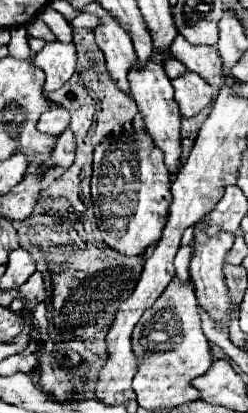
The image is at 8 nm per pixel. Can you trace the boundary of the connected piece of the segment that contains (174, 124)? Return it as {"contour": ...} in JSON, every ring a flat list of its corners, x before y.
{"contour":[[150,61,146,67,142,67,138,71,130,71,128,81,130,81,132,99,136,101,140,113,142,113,142,119,144,119,148,135,152,137,154,145,164,153,168,171,170,173,178,173,180,167,182,167,182,163,180,163,180,155,182,155,180,121,182,121,182,115,180,115,178,103,174,101,174,93,172,93,172,85,170,85,168,75,164,73,164,69,160,65]]}

